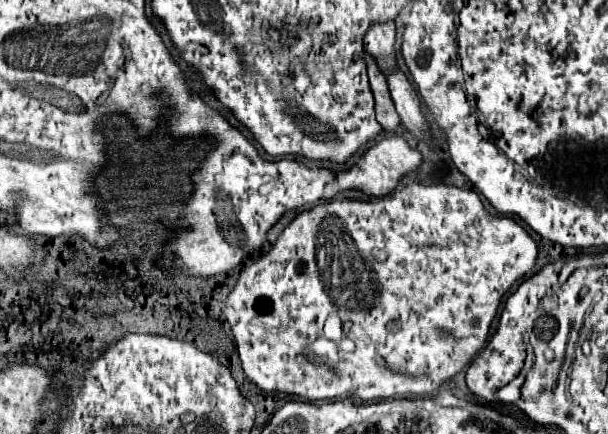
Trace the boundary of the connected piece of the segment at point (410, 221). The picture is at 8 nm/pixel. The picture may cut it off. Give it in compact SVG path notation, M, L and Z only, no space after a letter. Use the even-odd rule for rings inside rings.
M412 181L408 185L398 187L394 193L386 197L342 199L336 203L320 203L308 211L302 211L282 231L282 235L276 239L270 251L266 251L258 261L242 269L234 289L226 299L224 317L232 327L246 377L266 393L280 391L288 395L300 395L306 401L340 399L348 393L351 393L354 401L430 397L439 391L442 383L458 375L484 349L490 325L498 313L502 297L518 279L522 279L534 269L536 259L538 259L538 245L528 235L528 231L510 217L494 217L488 211L484 211L478 195L472 189L462 189L454 185L422 185L418 181ZM312 343L316 343L316 355L322 357L332 355L334 351L348 351L348 353L340 353L336 367L328 367L326 363L316 363L315 352L312 355L304 355L304 351L308 351Z

